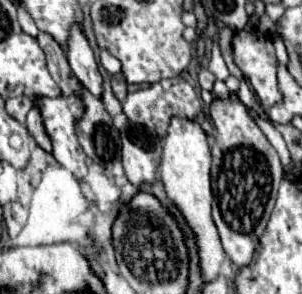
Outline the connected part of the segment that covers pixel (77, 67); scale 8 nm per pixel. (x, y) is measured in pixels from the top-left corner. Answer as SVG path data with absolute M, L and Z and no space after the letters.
M73 28L71 36L69 36L69 52L67 52L67 60L71 64L73 74L79 78L79 82L95 96L101 98L103 96L103 78L99 74L93 50L89 48L87 38L83 36L83 32L79 28Z

